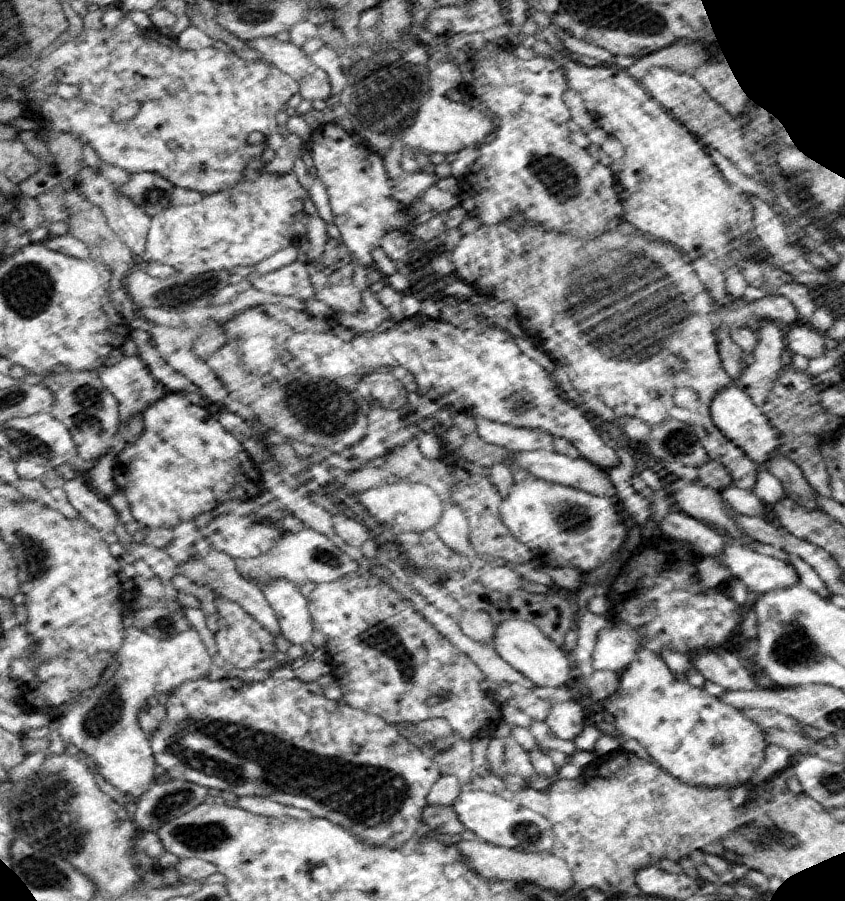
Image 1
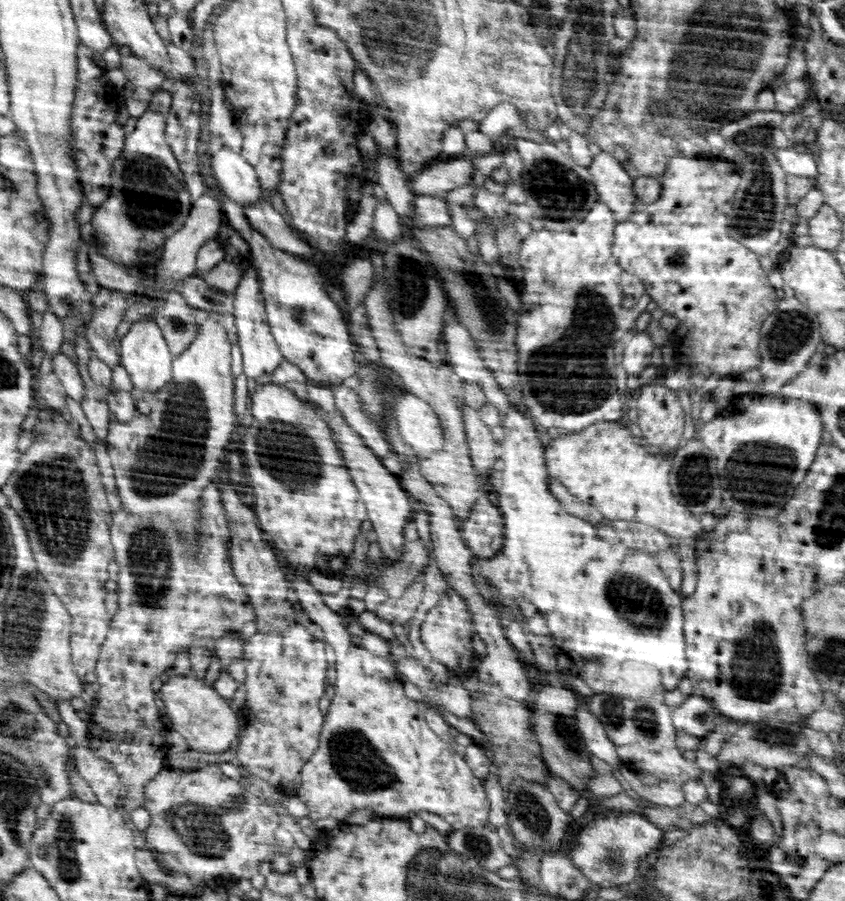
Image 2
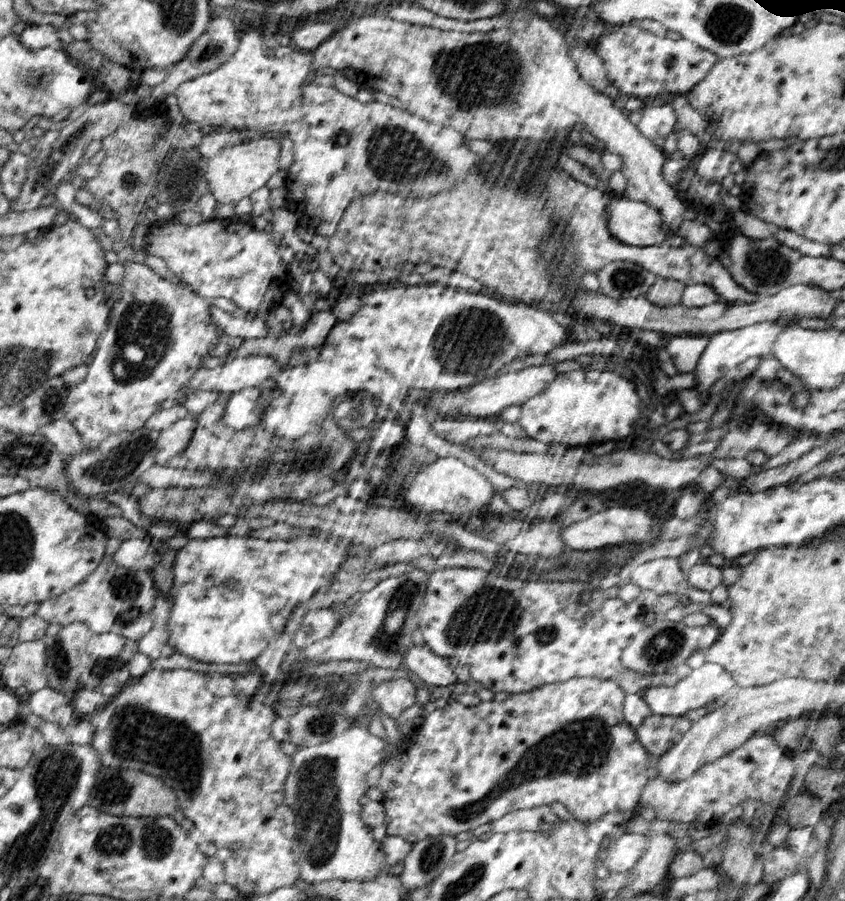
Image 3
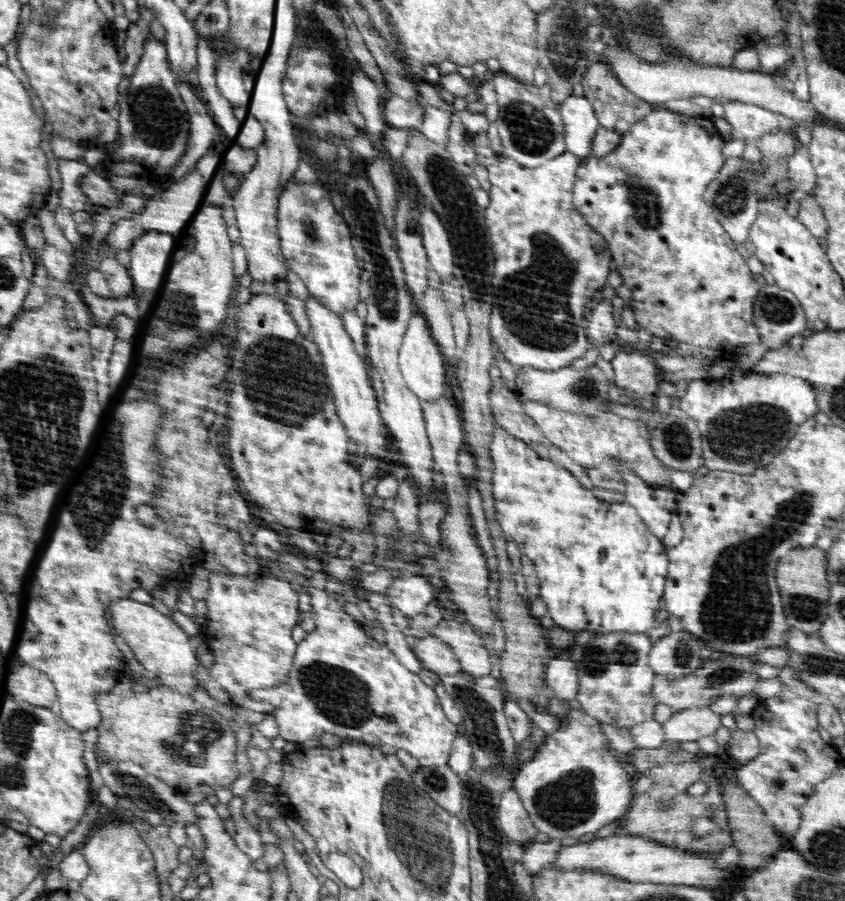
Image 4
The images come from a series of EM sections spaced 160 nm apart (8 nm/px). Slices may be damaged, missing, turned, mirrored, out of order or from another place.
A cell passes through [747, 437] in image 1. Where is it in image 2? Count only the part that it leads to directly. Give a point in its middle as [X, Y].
[147, 357]

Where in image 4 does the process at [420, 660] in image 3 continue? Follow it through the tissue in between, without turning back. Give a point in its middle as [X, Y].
[603, 329]

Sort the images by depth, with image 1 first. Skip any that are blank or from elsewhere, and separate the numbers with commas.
1, 3, 4, 2

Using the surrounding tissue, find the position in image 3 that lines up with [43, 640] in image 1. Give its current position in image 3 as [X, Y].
[226, 814]

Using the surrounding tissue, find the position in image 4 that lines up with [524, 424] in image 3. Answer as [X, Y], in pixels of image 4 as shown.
[352, 310]

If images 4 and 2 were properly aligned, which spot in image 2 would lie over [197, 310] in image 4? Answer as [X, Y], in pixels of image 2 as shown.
[209, 402]

